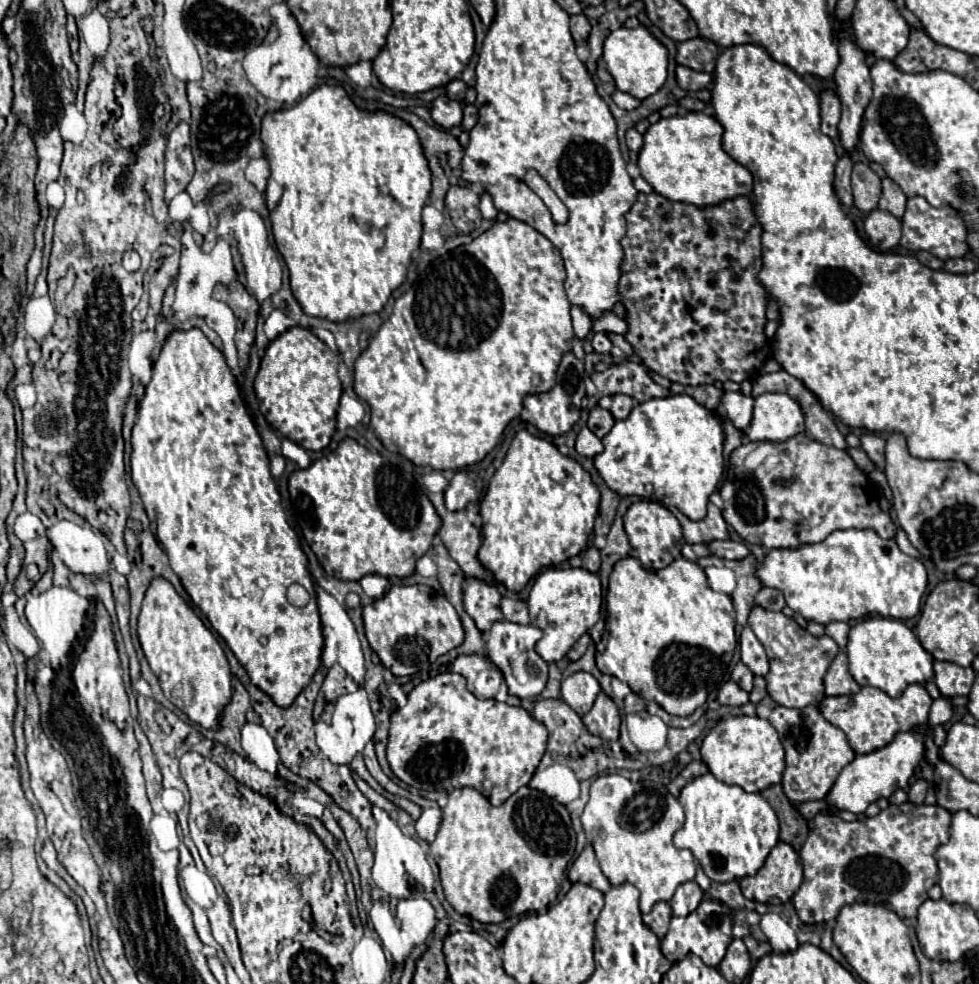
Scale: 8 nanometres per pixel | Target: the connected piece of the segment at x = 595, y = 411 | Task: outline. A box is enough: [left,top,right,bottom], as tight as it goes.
[587,405,615,439]

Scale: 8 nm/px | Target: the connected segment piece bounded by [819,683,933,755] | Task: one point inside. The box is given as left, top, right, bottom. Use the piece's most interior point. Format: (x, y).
(870, 718)

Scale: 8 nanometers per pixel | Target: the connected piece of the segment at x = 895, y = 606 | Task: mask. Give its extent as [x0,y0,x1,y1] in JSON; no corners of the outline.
[759,529,927,625]

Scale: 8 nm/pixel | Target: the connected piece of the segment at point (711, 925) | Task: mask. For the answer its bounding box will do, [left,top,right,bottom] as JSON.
[661,901,733,967]

